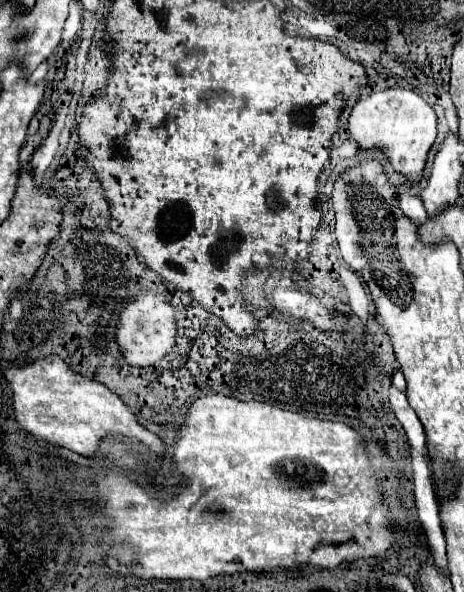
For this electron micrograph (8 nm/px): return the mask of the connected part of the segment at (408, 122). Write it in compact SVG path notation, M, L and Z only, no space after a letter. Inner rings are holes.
M385 89L371 93L367 99L355 103L349 115L349 137L357 143L359 149L371 151L381 149L387 153L395 173L405 177L409 185L415 185L423 177L427 153L437 135L437 117L427 101L411 89Z

